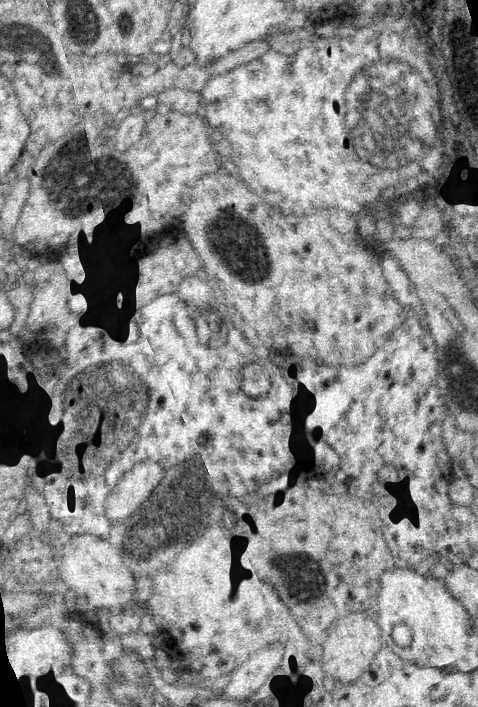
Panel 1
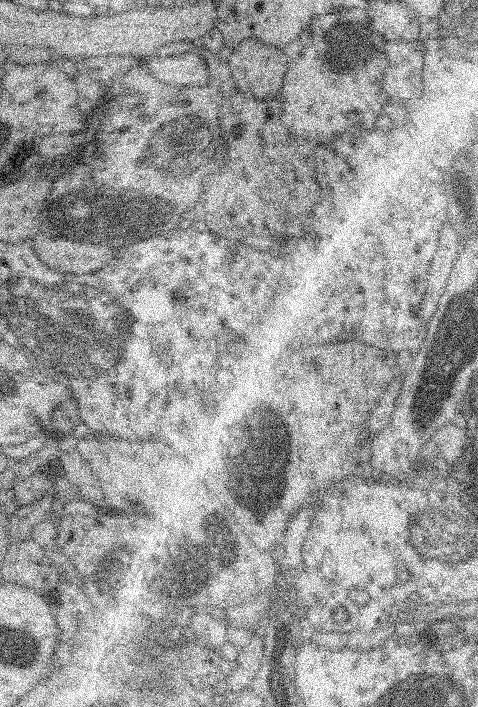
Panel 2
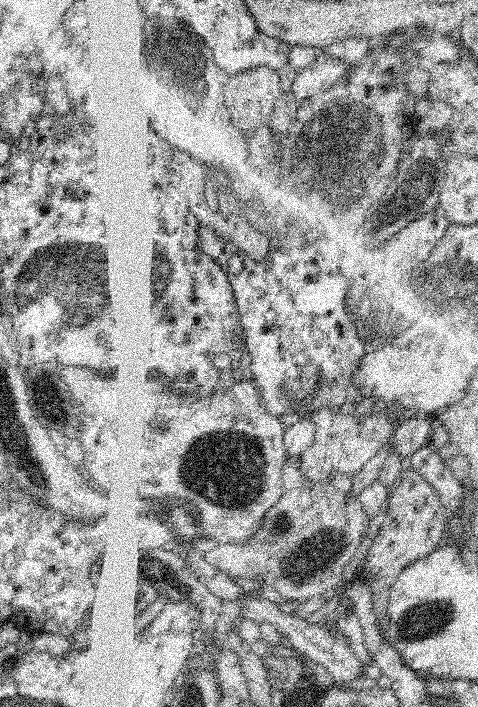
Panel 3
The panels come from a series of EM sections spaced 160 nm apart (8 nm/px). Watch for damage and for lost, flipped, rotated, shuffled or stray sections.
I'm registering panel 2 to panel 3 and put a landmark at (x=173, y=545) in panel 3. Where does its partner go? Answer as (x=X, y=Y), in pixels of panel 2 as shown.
(x=297, y=559)

